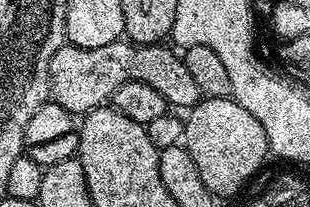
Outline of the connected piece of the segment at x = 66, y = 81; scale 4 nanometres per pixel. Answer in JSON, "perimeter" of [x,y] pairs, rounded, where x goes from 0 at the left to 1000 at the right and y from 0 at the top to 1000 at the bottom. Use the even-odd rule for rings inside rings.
{"perimeter":[[[394,184],[345,222],[316,232],[258,232],[219,203],[165,280],[158,357],[158,440],[168,498],[203,512],[203,531],[239,551],[271,551],[297,522],[348,507],[365,459],[410,396],[461,396],[513,454],[526,454],[535,507],[587,531],[632,512],[652,478],[629,377],[616,377],[616,338],[603,338],[594,285],[555,251],[555,227],[532,232],[529,208],[432,213]]]}

